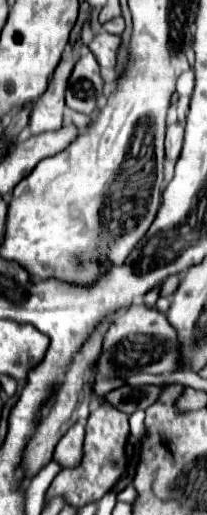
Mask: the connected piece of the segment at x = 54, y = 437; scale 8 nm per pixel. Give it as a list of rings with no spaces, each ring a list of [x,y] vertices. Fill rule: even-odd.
[[[101,319],[101,323],[97,325],[97,331],[93,331],[93,339],[85,343],[85,351],[81,351],[81,355],[77,355],[77,359],[73,359],[73,363],[69,365],[69,371],[65,373],[65,379],[59,385],[57,399],[51,403],[49,413],[41,421],[41,427],[37,427],[37,435],[29,439],[29,451],[25,451],[25,471],[29,471],[29,479],[33,479],[51,461],[53,449],[61,439],[61,435],[79,419],[89,417],[89,403],[91,403],[93,383],[97,375],[97,371],[93,371],[93,363],[97,363],[97,355],[101,355],[101,339],[105,337],[105,331],[109,329],[111,323],[113,319]]]

